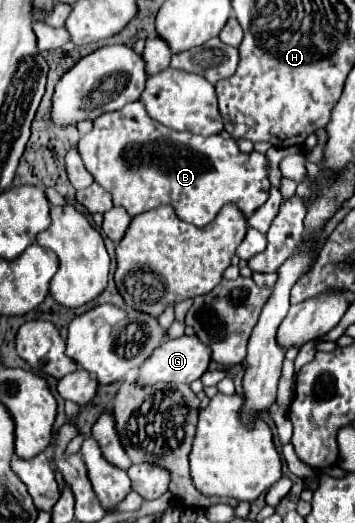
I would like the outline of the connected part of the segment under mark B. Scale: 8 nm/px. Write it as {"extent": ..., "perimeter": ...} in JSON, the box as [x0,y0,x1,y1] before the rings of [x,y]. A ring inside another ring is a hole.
{"extent":[77,101,269,227],"perimeter":[[[141,101],[127,103],[123,109],[105,113],[95,119],[93,131],[81,137],[77,149],[93,179],[113,195],[113,205],[125,207],[131,217],[167,203],[177,211],[181,219],[203,227],[211,223],[219,209],[229,201],[235,203],[245,217],[251,217],[265,203],[265,199],[269,199],[269,161],[263,153],[241,153],[233,139],[223,139],[221,135],[201,137],[189,131],[179,133],[169,127],[163,127],[155,119],[149,119]]]}

